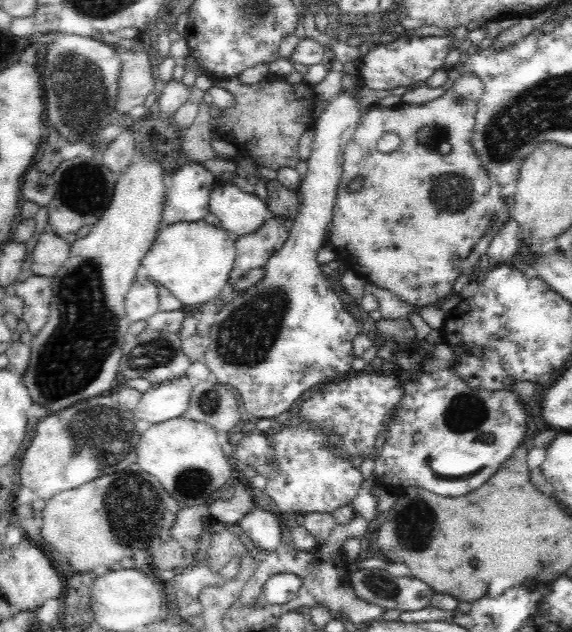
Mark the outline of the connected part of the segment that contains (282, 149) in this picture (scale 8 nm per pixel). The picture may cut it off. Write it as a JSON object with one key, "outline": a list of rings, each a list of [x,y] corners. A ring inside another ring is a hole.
{"outline":[[[233,75],[222,85],[233,94],[235,103],[231,107],[218,107],[219,117],[210,115],[210,131],[231,140],[239,155],[249,155],[258,162],[259,167],[277,172],[283,168],[296,169],[302,162],[299,158],[299,140],[313,128],[315,122],[311,107],[317,95],[311,86],[306,83],[287,84],[271,75],[253,84],[242,83],[239,76]]]}

